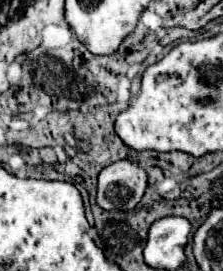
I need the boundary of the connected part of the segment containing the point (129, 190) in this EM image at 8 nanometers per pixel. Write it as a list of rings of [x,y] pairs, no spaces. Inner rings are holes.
[[[119,160],[105,166],[97,178],[97,204],[111,210],[133,210],[147,188],[147,174],[139,164]]]

